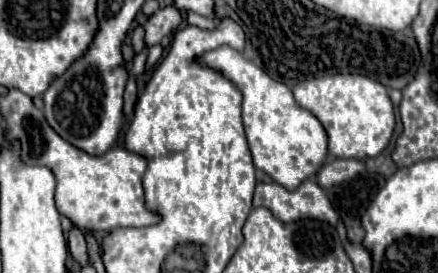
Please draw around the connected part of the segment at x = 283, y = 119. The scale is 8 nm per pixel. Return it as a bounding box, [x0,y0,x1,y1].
[202,46,328,190]

